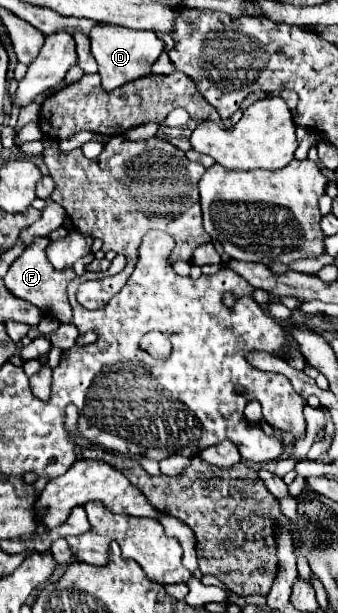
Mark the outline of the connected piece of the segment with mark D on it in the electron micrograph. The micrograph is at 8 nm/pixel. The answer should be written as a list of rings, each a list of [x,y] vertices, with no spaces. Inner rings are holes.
[[[101,24],[91,30],[89,38],[91,38],[91,52],[99,64],[101,86],[107,92],[119,88],[121,84],[149,76],[151,66],[157,62],[159,54],[163,52],[163,42],[157,38],[155,32],[149,30],[131,30],[115,24]]]

